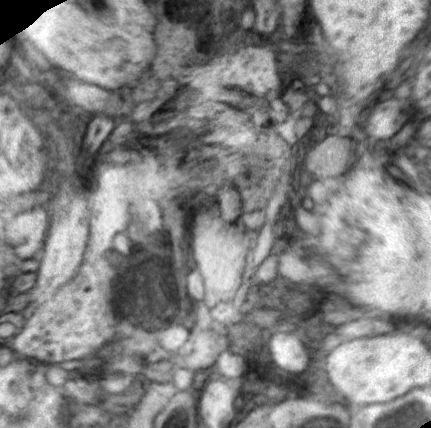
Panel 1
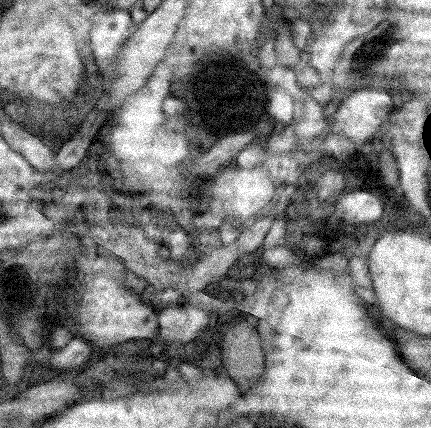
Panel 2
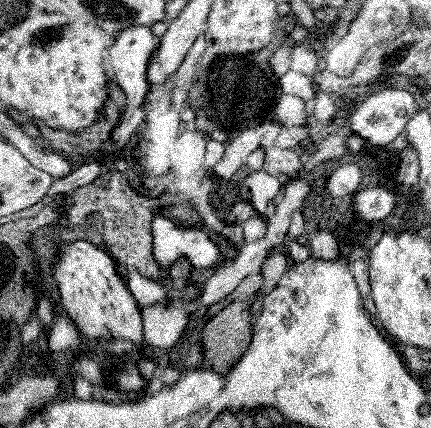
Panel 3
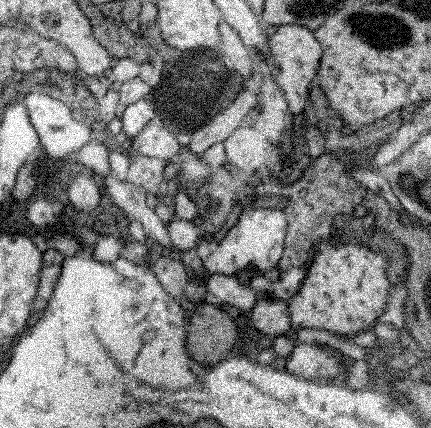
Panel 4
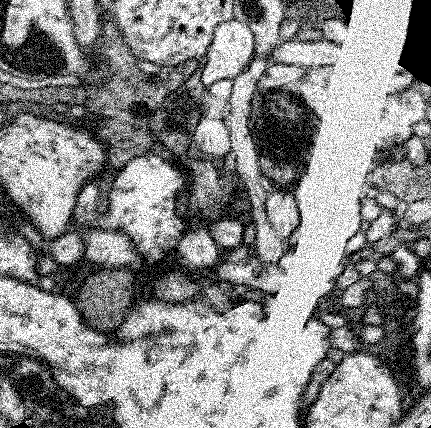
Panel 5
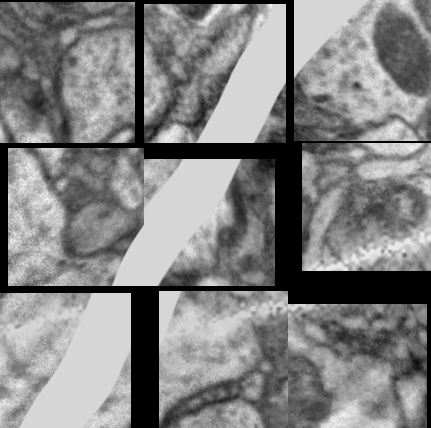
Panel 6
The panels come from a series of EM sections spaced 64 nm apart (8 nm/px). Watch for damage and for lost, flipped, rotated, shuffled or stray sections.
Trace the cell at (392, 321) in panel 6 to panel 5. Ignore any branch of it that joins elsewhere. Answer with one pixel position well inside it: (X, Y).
(379, 229)

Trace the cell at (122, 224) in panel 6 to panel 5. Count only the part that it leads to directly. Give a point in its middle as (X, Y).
(103, 300)

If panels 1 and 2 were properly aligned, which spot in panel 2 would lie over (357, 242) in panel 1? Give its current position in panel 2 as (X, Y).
(278, 314)

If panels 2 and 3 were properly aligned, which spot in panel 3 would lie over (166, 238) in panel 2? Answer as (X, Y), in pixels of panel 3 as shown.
(186, 249)

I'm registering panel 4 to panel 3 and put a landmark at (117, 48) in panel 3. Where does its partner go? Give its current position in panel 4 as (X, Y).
(314, 43)

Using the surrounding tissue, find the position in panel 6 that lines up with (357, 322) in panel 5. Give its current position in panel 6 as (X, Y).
(275, 379)

